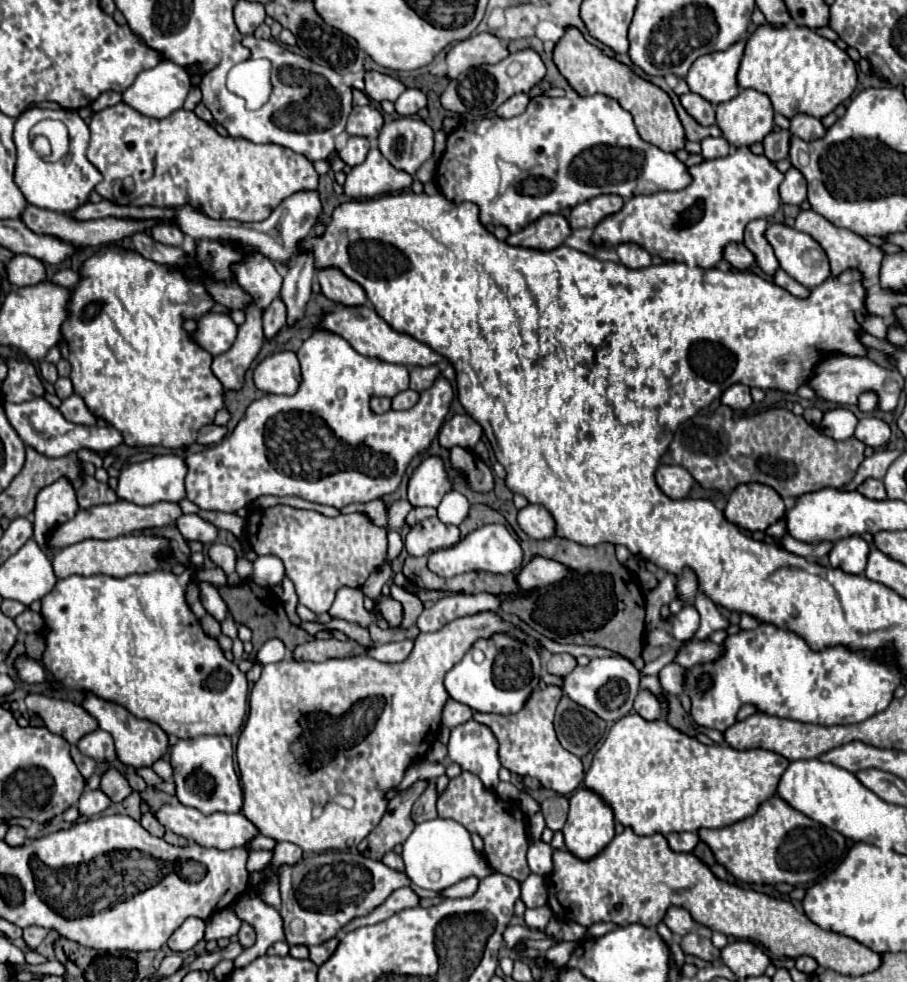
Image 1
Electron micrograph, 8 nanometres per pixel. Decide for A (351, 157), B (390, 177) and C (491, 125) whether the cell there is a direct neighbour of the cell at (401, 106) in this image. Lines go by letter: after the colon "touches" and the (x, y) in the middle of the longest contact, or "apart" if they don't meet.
A: apart
B: apart
C: apart

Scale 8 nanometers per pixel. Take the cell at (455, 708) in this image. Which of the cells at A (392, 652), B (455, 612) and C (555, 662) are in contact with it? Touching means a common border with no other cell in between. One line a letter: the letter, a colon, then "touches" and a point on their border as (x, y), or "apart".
A: apart
B: apart
C: apart

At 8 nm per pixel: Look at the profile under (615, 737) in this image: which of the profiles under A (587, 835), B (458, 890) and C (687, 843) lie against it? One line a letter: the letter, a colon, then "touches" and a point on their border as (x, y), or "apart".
A: touches (602, 800)
B: apart
C: touches (681, 832)

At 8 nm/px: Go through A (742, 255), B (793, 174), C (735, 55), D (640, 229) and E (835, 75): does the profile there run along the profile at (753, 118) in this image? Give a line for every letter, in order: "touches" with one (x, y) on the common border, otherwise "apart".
A: apart
B: apart
C: touches (728, 100)
D: touches (740, 147)
E: touches (764, 94)

